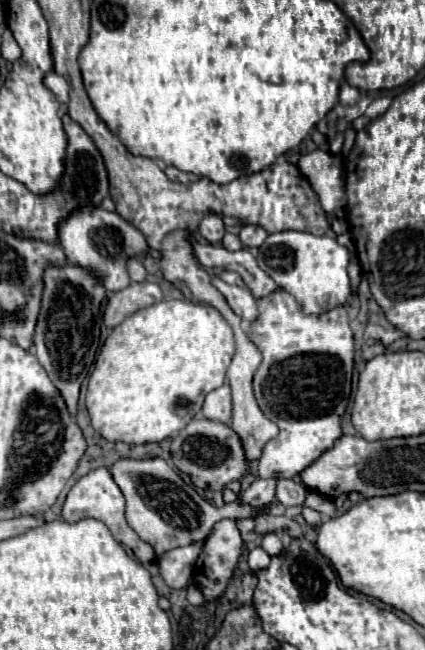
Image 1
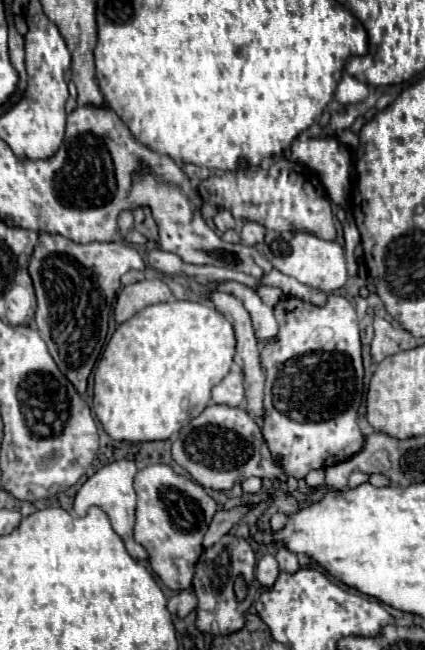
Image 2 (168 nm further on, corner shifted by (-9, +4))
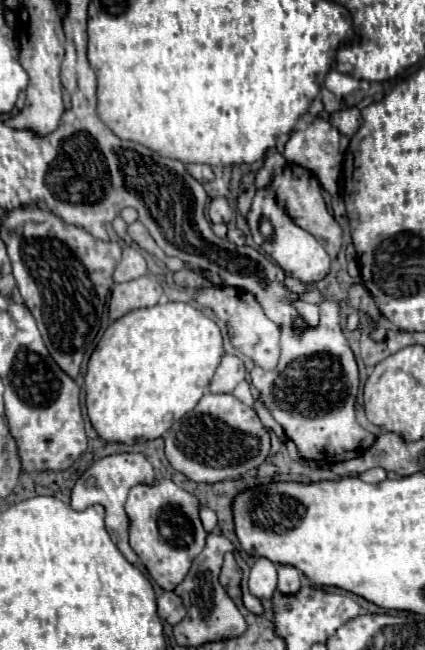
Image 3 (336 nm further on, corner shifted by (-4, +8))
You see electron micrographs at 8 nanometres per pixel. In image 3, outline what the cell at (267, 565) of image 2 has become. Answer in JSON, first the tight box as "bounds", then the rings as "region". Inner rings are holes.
{"bounds":[248,557,278,599],"region":[[[264,557],[256,559],[256,563],[250,571],[250,579],[248,579],[250,593],[258,599],[272,599],[272,595],[276,591],[276,583],[278,583],[276,565]]]}

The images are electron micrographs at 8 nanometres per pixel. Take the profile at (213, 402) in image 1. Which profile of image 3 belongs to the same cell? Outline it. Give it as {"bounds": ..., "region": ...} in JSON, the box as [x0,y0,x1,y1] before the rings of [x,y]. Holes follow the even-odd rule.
{"bounds":[210,355,246,393],"region":[[[224,355],[210,381],[210,391],[212,393],[232,393],[234,387],[244,377],[246,377],[246,367],[242,359],[236,355]]]}

